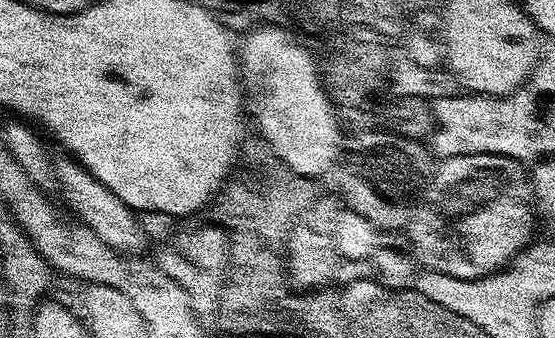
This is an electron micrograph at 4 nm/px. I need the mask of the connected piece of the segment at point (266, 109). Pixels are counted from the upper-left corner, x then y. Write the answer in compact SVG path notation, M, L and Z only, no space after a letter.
M275 25L255 27L247 36L243 50L240 50L240 78L247 99L249 96L254 106L260 126L259 135L268 141L273 152L298 175L320 178L328 167L331 169L337 163L342 148L342 135L336 129L337 113L328 99L328 93L324 91L318 68L316 72L314 62L308 54L309 49L287 29Z

